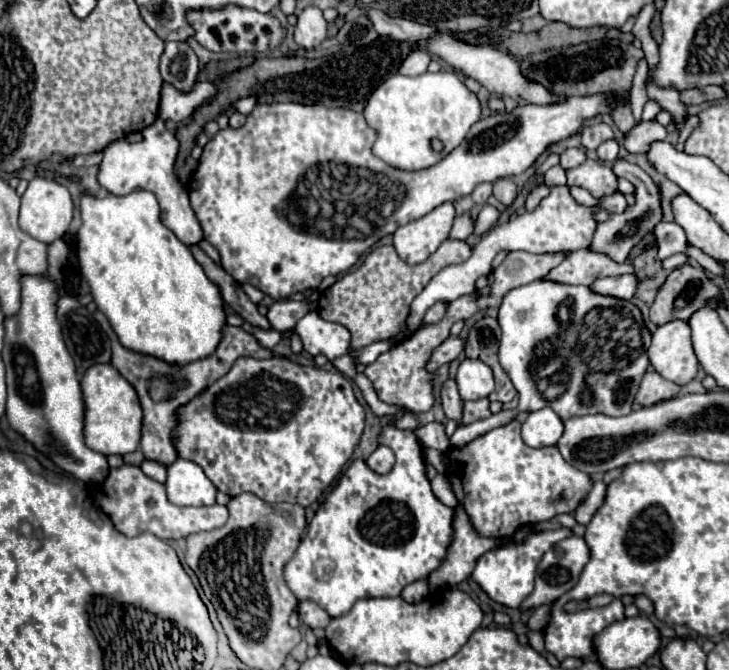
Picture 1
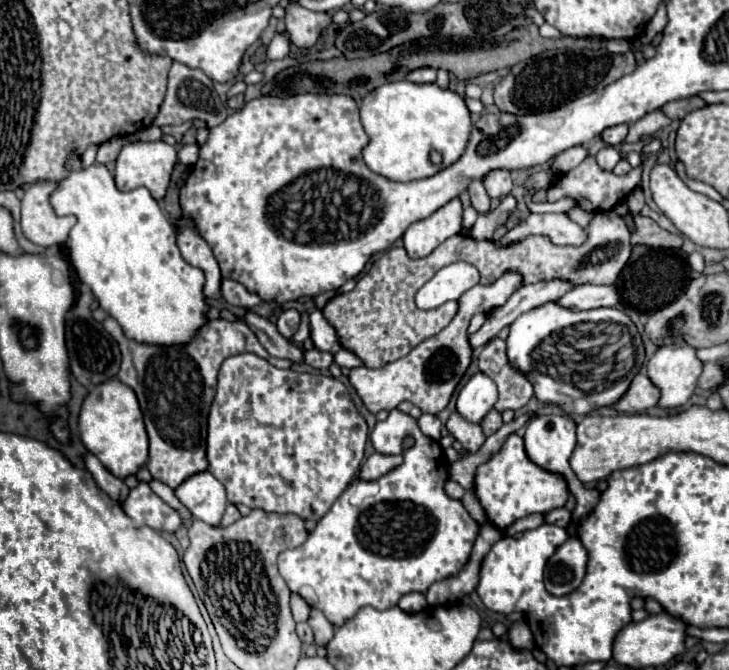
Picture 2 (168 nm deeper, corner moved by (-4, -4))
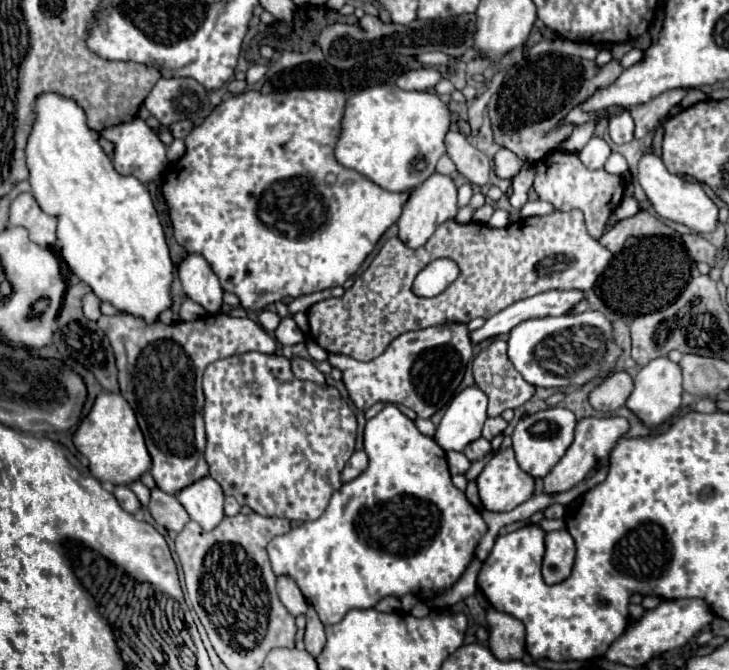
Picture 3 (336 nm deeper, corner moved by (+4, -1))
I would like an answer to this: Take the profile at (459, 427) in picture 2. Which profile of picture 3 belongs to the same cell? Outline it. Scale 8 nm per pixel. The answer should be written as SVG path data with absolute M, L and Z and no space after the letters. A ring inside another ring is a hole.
M477 438L475 442L469 442L469 444L465 446L463 454L465 454L469 460L479 460L479 458L485 456L485 452L489 452L489 448L491 448L489 440L485 440L485 438Z

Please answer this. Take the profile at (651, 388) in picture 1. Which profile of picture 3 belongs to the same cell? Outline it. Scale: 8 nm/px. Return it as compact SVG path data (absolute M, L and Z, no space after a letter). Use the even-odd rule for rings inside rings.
M621 370L621 372L615 372L613 376L609 376L607 380L603 380L601 384L597 384L593 388L593 392L589 394L589 402L595 410L615 412L621 406L625 406L633 388L635 388L633 378Z

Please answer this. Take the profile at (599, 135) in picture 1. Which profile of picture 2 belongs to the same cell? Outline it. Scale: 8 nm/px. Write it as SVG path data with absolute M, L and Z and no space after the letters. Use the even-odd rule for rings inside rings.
M615 125L615 127L609 127L609 129L605 129L603 131L603 141L605 143L609 143L609 145L619 145L619 143L623 143L625 141L625 137L627 137L627 131L629 131L629 125Z

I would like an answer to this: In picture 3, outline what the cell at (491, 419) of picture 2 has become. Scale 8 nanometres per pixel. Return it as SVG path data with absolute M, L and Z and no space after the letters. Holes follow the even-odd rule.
M497 416L497 418L487 418L487 422L485 422L485 426L483 426L483 438L491 440L495 434L503 432L505 428L507 428L507 422L505 422L501 416Z

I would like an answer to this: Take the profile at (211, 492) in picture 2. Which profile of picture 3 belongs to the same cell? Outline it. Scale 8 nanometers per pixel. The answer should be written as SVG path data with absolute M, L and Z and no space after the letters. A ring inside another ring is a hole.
M211 476L185 486L175 496L183 504L191 520L199 522L203 530L213 530L225 516L221 486Z

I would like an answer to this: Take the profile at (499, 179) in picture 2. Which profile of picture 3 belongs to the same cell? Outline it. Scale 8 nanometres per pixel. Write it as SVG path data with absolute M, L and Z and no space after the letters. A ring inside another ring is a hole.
M449 132L445 138L447 154L455 162L457 170L475 186L485 188L491 176L491 160L477 148L473 148L467 138L459 132Z

